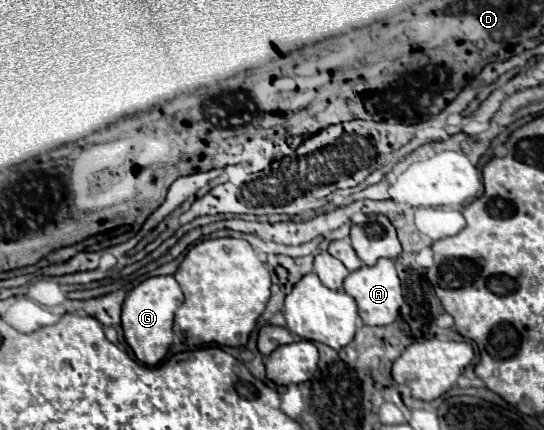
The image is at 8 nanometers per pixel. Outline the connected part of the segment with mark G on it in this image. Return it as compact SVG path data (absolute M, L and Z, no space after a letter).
M172 275L150 277L128 293L122 305L122 331L126 343L130 345L140 363L158 365L166 357L168 347L172 345L172 317L182 301L182 289Z

